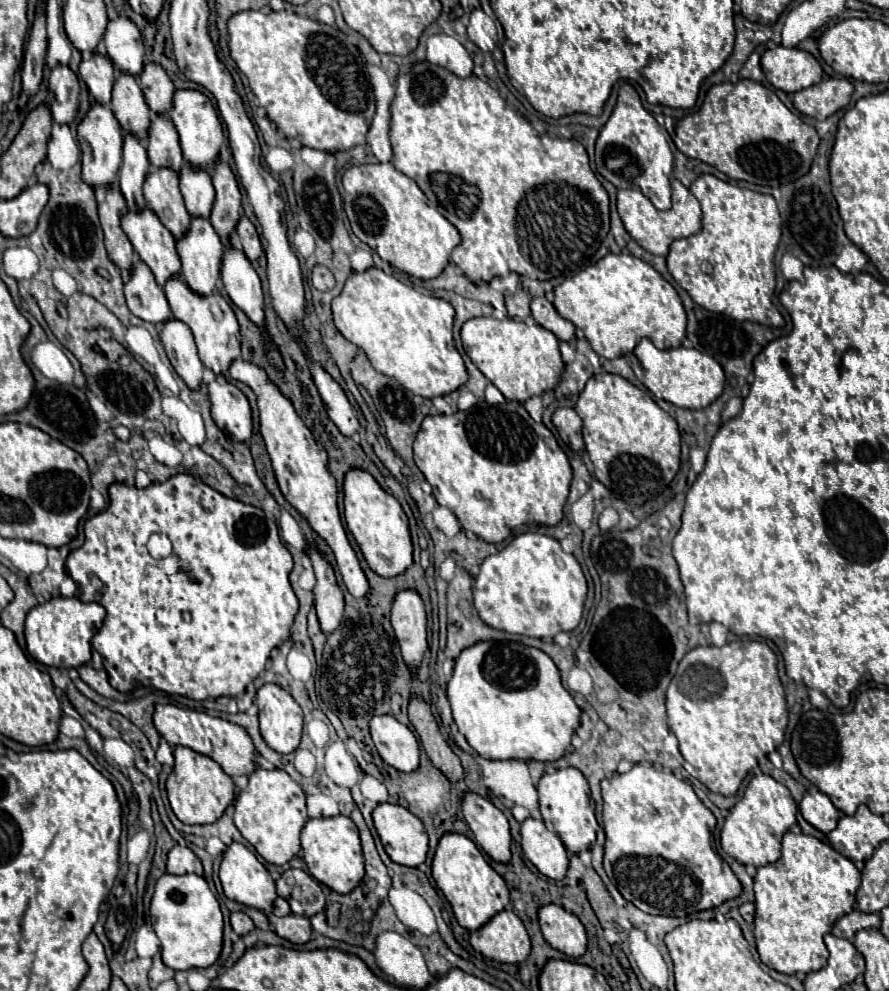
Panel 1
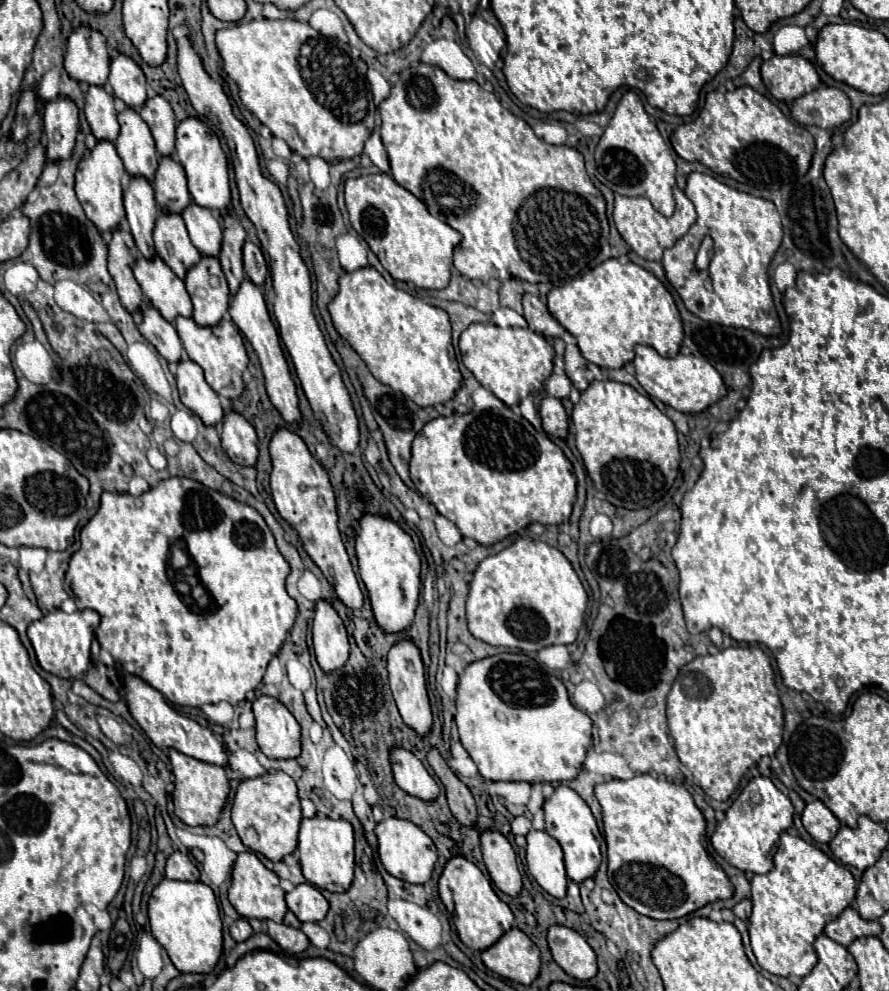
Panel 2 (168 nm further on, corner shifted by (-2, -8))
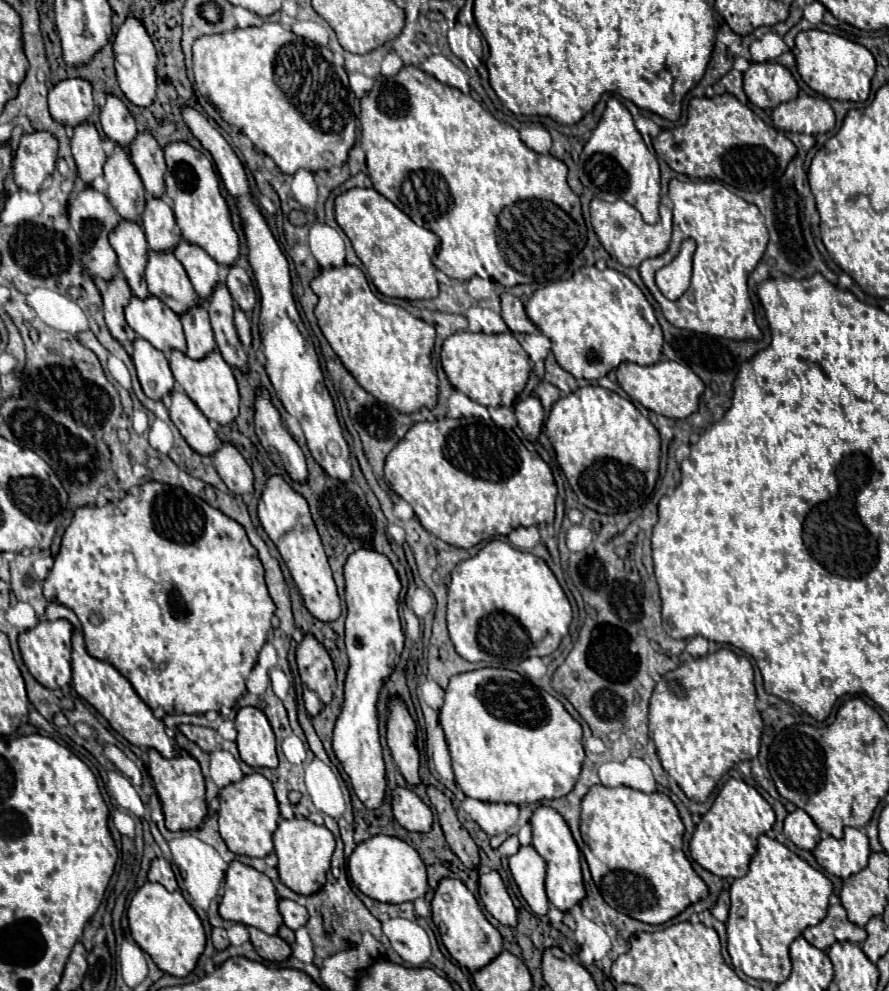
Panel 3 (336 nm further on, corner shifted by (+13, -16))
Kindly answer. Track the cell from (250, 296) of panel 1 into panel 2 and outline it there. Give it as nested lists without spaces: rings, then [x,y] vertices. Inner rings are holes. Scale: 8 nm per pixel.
[[[243,280],[243,284],[239,286],[239,292],[231,298],[231,304],[229,304],[229,314],[233,318],[233,322],[237,324],[237,328],[247,336],[247,340],[253,344],[257,356],[259,356],[259,362],[261,362],[261,368],[263,368],[263,374],[265,374],[265,386],[267,386],[267,394],[273,402],[273,406],[283,414],[285,422],[293,424],[293,422],[299,422],[299,408],[297,408],[297,394],[295,394],[295,382],[293,382],[293,376],[289,372],[289,364],[287,364],[287,358],[281,350],[281,344],[279,344],[279,334],[269,318],[269,312],[267,312],[267,306],[265,306],[265,298],[263,298],[263,292],[257,284],[251,284],[251,280]]]

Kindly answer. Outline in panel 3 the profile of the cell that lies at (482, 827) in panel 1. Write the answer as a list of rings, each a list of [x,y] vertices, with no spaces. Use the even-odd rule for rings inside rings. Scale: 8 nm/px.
[[[484,870],[480,874],[480,898],[484,908],[504,926],[516,928],[516,908],[502,884],[498,872]]]

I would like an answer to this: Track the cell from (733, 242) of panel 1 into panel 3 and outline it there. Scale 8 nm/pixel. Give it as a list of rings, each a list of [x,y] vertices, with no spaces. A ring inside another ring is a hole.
[[[670,180],[668,196],[674,206],[672,248],[666,256],[648,258],[638,268],[646,288],[660,304],[664,318],[672,326],[692,332],[704,332],[728,340],[760,340],[762,332],[754,322],[754,308],[746,286],[748,274],[756,268],[768,244],[768,230],[760,210],[726,190],[718,180]],[[686,238],[696,240],[691,283],[689,289],[672,302],[656,288],[654,272],[674,258],[676,248]]]

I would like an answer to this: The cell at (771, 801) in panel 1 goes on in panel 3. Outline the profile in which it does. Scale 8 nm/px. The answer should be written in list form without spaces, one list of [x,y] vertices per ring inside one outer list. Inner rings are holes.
[[[730,778],[718,792],[712,808],[702,816],[700,824],[696,824],[696,830],[690,838],[690,844],[688,844],[688,852],[692,856],[692,860],[696,860],[702,868],[710,870],[712,874],[720,876],[720,878],[740,878],[748,872],[748,866],[750,866],[750,860],[756,852],[756,840],[760,834],[766,834],[772,824],[774,824],[776,816],[774,816],[774,810],[770,808],[770,804],[758,794],[756,788],[748,786],[744,780],[734,780]]]

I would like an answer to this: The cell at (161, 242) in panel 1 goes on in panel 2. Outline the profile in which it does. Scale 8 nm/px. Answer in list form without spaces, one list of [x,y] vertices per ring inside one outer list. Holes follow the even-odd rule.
[[[155,256],[155,260],[135,260],[135,278],[149,298],[149,302],[163,314],[165,320],[173,322],[179,314],[181,316],[191,316],[193,304],[187,294],[185,282]]]

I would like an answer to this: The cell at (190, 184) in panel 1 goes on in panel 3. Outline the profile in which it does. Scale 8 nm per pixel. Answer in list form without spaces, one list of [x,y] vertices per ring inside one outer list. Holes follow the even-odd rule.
[[[180,240],[178,248],[174,250],[174,256],[184,266],[198,296],[208,302],[208,296],[212,296],[212,288],[216,288],[216,284],[220,284],[218,264],[202,248],[192,246],[184,240]]]

